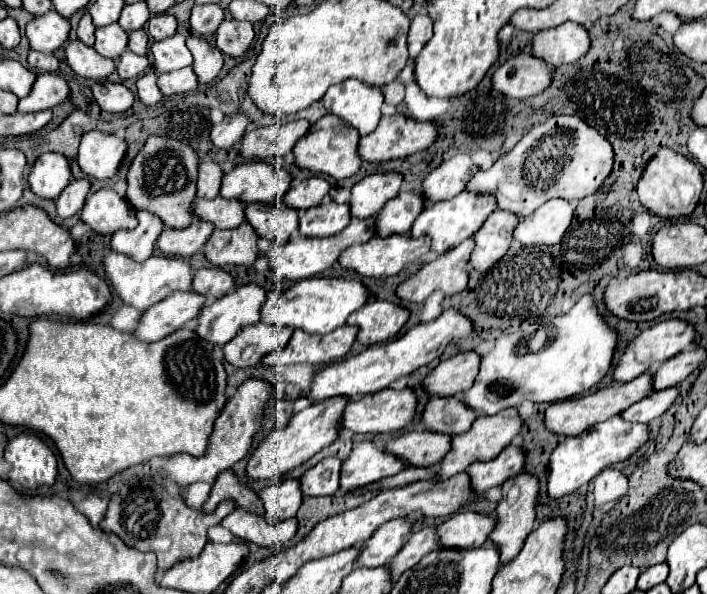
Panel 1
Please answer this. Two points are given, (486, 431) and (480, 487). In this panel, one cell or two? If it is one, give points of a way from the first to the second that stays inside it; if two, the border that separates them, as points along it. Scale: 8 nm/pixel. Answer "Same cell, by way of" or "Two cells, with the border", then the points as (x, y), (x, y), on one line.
Two cells, with the border (467, 471), (471, 464), (492, 460), (501, 453), (503, 448), (515, 442)

